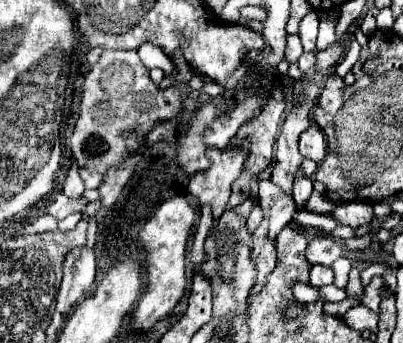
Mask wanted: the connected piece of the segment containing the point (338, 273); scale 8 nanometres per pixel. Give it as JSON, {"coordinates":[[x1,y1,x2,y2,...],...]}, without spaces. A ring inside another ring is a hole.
{"coordinates":[[341,257,335,265,333,265,333,269,335,269,335,285,337,285,337,287,345,287,345,285,347,285,347,273,349,273,351,265,349,265,349,261,347,261,345,257],[339,263,341,263,343,267,339,267]]}

